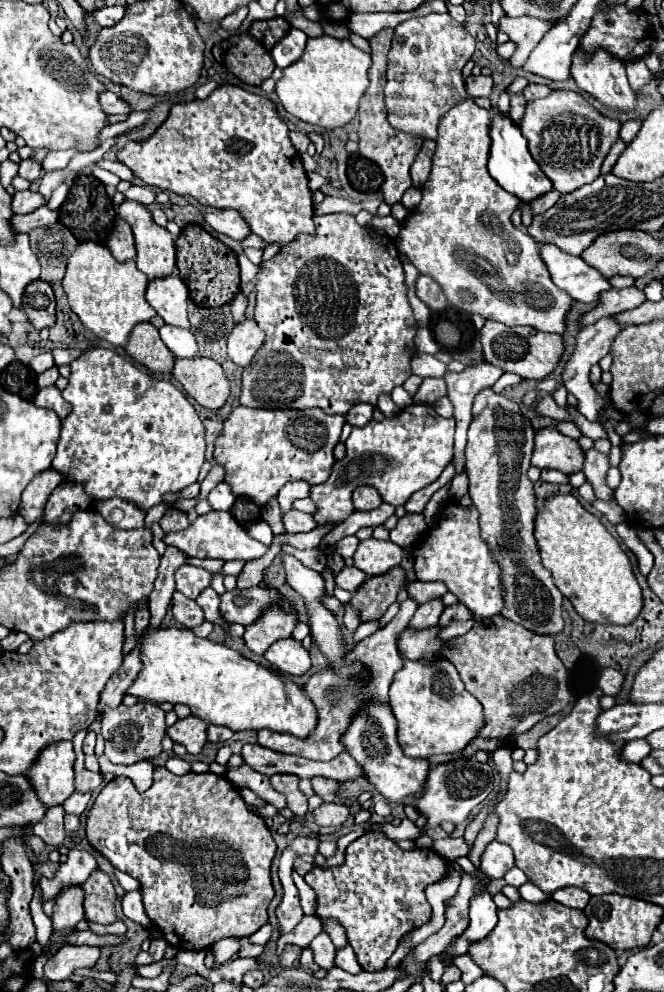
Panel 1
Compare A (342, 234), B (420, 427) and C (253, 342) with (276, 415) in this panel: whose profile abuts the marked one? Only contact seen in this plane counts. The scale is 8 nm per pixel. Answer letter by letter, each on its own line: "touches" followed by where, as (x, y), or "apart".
A: touches (292, 408)
B: touches (328, 475)
C: apart

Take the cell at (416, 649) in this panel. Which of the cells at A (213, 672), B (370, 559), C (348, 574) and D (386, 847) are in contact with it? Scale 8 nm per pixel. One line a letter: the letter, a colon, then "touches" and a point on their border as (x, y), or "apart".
A: apart
B: apart
C: apart
D: apart

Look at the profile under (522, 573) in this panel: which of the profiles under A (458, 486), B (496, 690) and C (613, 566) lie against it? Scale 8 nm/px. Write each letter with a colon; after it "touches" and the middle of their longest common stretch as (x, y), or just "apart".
A: touches (467, 477)
B: touches (524, 626)
C: touches (540, 558)

